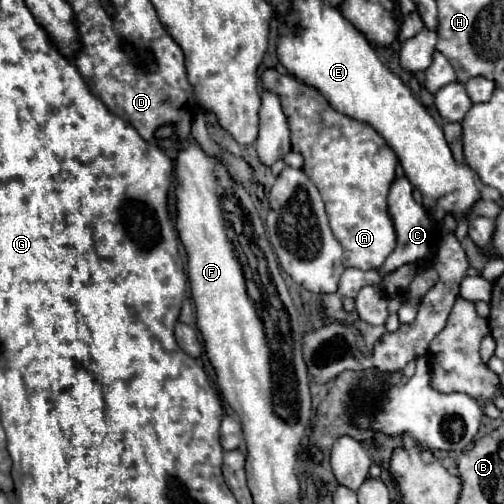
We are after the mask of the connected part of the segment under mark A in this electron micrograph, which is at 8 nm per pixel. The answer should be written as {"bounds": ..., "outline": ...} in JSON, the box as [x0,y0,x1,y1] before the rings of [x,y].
{"bounds":[262,67,398,269],"outline":[[[274,67],[266,69],[262,73],[262,87],[274,95],[280,97],[284,115],[290,125],[290,139],[292,139],[292,151],[300,153],[304,157],[302,171],[308,175],[308,179],[318,187],[322,201],[326,203],[326,213],[330,219],[330,227],[334,237],[344,249],[342,263],[344,267],[356,267],[356,269],[378,269],[388,253],[396,247],[396,233],[388,215],[386,197],[388,189],[394,181],[394,167],[398,163],[394,151],[386,145],[386,141],[368,125],[354,121],[338,111],[334,111],[328,101],[312,87],[300,83],[292,75],[282,75]]]}

